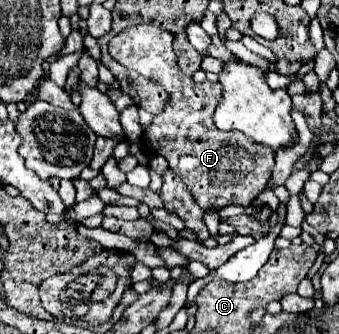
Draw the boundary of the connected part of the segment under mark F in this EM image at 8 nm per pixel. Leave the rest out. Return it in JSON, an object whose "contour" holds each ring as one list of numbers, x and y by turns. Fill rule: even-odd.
{"contour":[[130,26,110,40,110,56,128,70,136,70,152,82,164,86,170,94,162,114,154,116,146,132,144,144,152,154,160,154,192,192,202,210,224,208,230,204,250,206,252,200,266,188,276,150,258,146,242,132,222,132,214,126,214,108,220,104,222,88,218,82,196,84,192,76,182,74,172,50,172,34,156,26]]}

